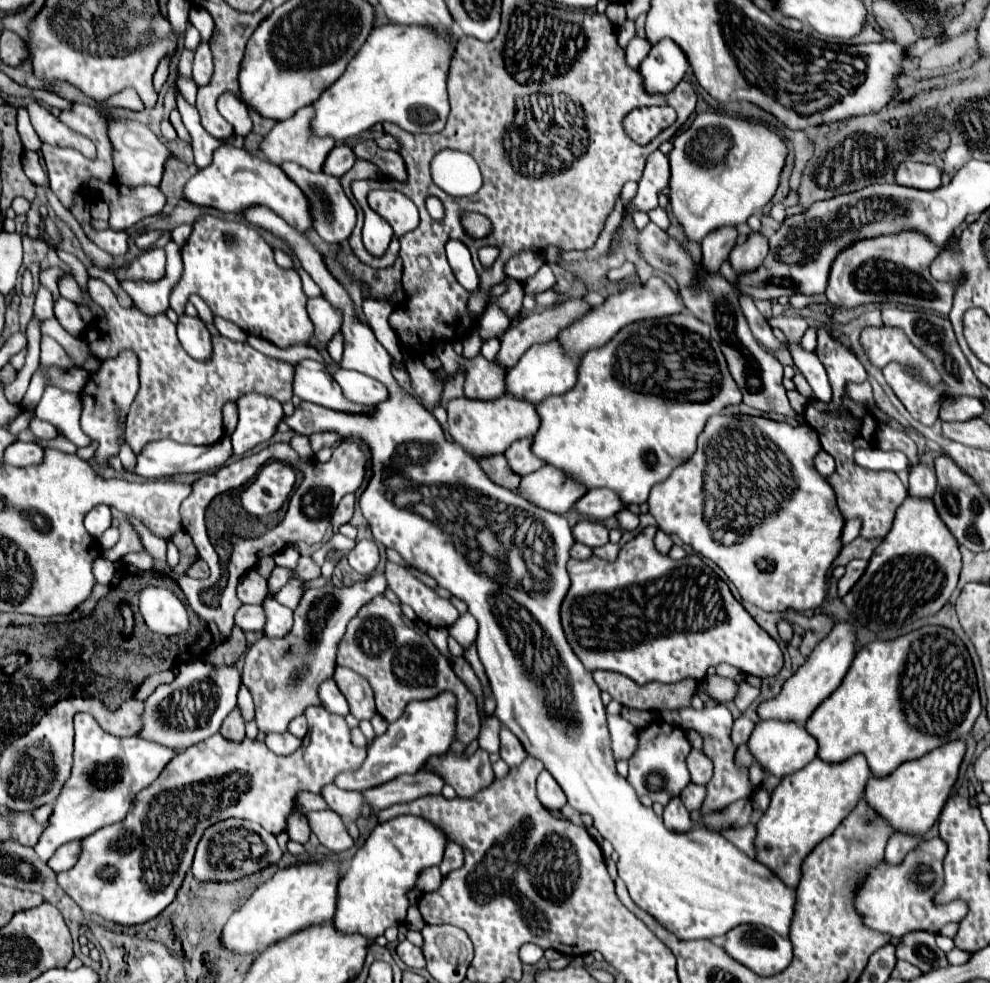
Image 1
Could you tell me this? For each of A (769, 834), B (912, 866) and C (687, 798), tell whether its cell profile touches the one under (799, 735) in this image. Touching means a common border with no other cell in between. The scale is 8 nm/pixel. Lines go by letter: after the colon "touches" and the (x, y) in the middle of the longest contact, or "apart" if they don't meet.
A: touches (799, 769)
B: apart
C: apart

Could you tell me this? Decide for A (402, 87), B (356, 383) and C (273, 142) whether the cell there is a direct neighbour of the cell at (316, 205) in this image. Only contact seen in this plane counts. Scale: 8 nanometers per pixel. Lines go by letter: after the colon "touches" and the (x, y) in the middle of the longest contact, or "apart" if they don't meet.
A: apart
B: apart
C: touches (301, 166)

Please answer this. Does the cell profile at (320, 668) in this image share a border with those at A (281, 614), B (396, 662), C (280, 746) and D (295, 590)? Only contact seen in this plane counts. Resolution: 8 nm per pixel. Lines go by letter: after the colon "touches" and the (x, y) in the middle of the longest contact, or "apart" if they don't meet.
A: touches (282, 636)
B: touches (349, 623)
C: touches (276, 732)
D: touches (299, 601)

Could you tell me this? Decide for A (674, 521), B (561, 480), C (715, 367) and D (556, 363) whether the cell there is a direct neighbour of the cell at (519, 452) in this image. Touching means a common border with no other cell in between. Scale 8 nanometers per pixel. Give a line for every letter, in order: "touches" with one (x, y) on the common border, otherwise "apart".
A: apart
B: touches (533, 471)
C: touches (535, 453)
D: apart

